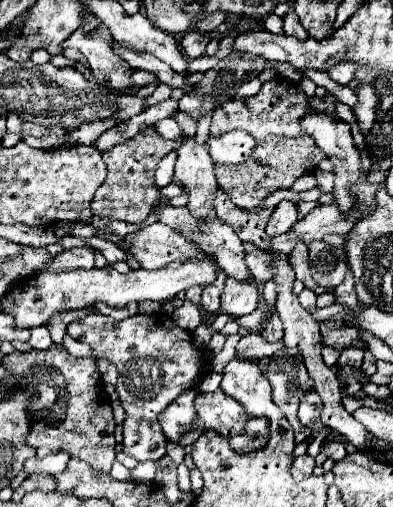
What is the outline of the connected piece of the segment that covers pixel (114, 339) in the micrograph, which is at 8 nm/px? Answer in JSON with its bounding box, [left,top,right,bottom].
[66,315,206,459]

